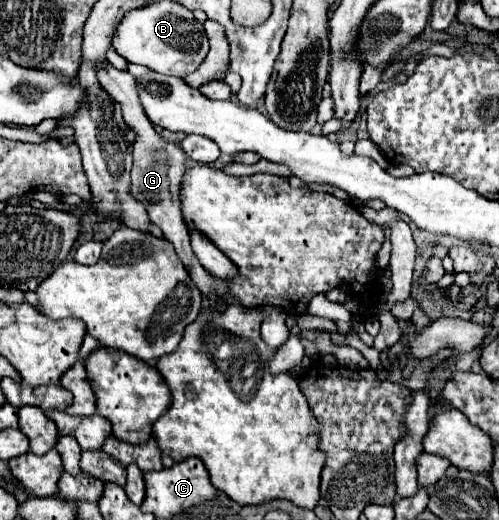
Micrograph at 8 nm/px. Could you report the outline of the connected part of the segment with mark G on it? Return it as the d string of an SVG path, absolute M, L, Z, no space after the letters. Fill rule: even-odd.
M108 63L108 67L104 67L104 71L100 71L100 85L120 103L122 107L122 115L126 125L136 133L136 141L134 141L134 167L132 167L132 197L138 199L138 203L142 203L148 211L148 217L154 225L158 225L164 231L164 237L168 241L174 243L176 253L180 257L180 261L184 263L184 267L188 269L192 281L196 283L196 287L208 295L210 291L220 293L226 303L238 303L230 293L224 281L212 277L208 271L204 271L204 267L200 265L200 261L196 259L192 247L190 247L190 233L188 227L182 219L182 207L180 207L180 183L186 171L186 153L182 151L180 145L166 141L162 135L158 135L152 127L152 123L144 117L144 111L140 107L138 95L136 95L136 81L128 71L118 71L116 67L112 67Z

